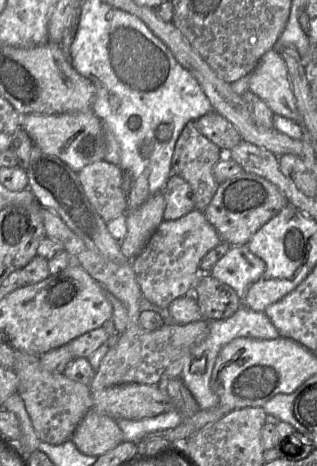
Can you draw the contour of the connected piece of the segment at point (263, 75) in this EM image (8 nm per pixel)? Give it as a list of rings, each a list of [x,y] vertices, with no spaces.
[[[277,49],[268,50],[250,73],[249,90],[261,98],[274,114],[301,124],[287,66]]]

